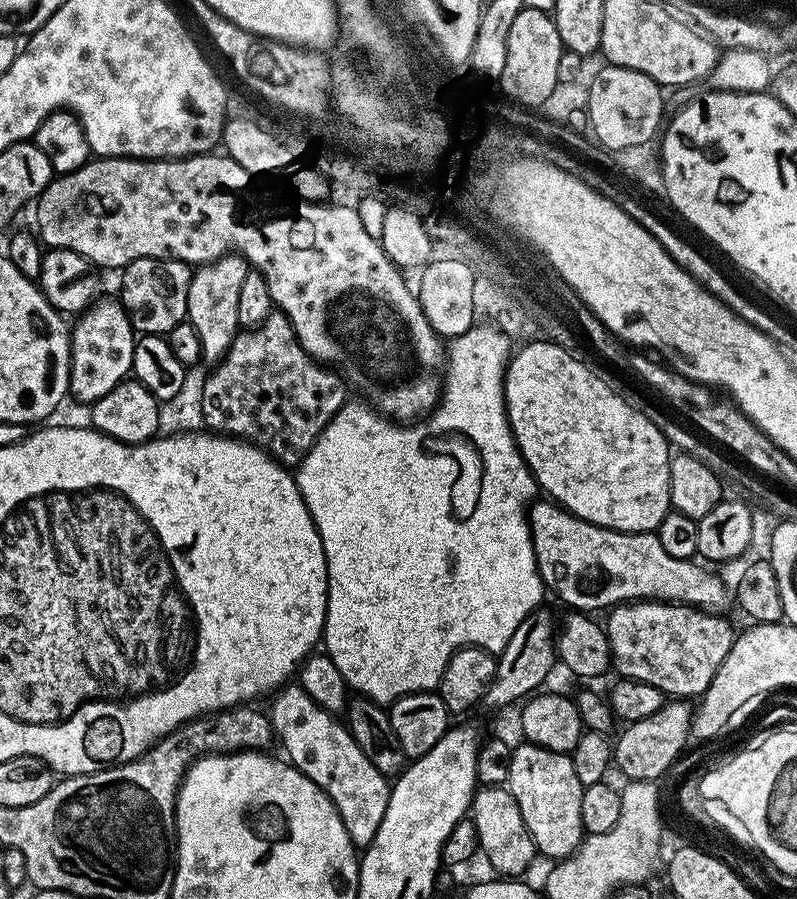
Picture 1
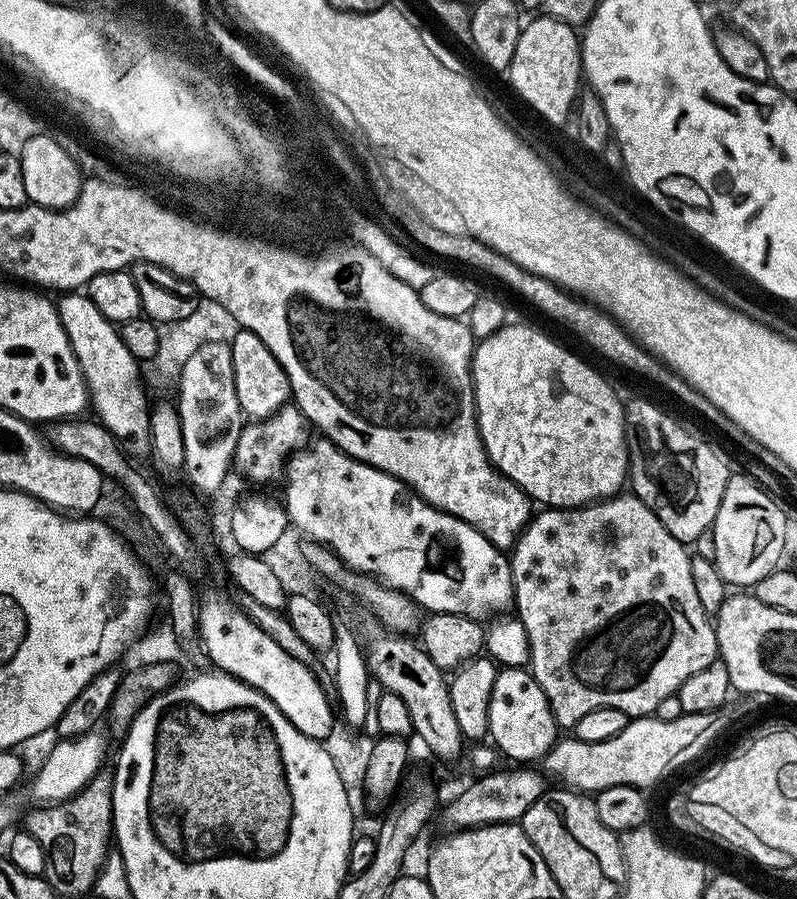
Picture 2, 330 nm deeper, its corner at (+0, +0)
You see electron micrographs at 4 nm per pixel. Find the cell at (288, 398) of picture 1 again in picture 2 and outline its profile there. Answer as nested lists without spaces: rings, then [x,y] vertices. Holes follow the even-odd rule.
[[[295,403],[283,404],[278,411],[265,420],[245,423],[238,435],[237,448],[233,452],[231,467],[241,472],[252,484],[272,484],[283,477],[288,459],[309,443],[310,425]]]

